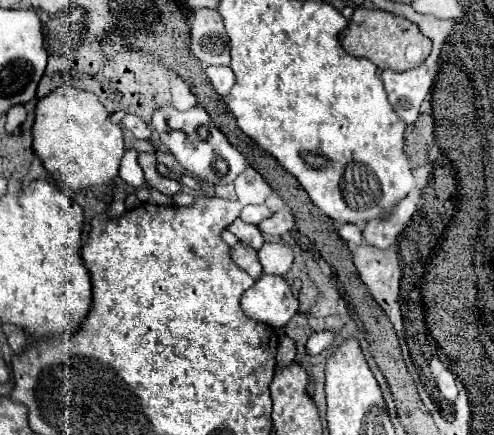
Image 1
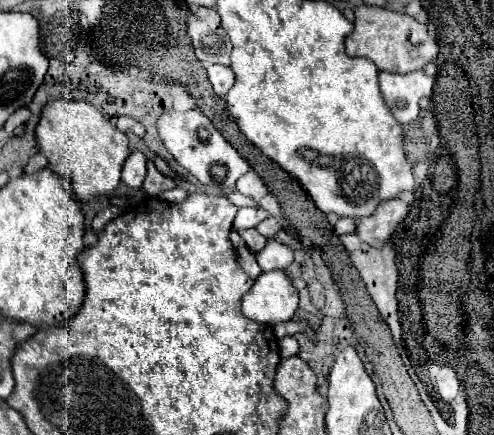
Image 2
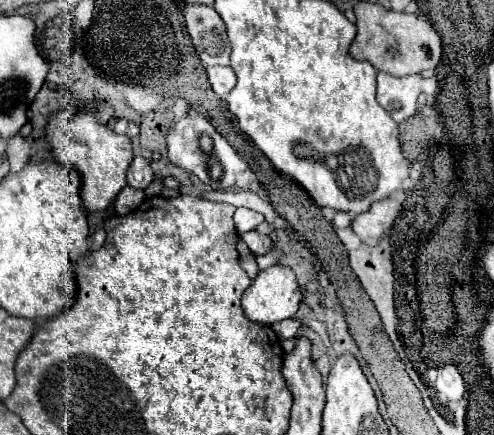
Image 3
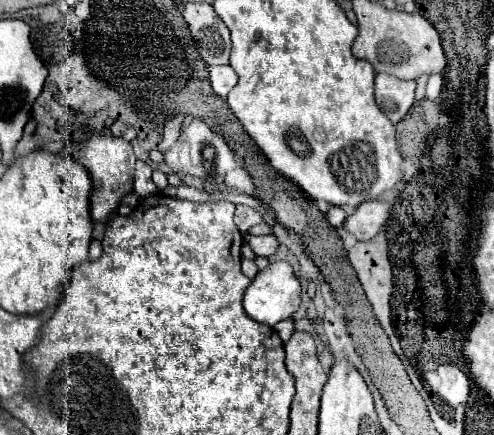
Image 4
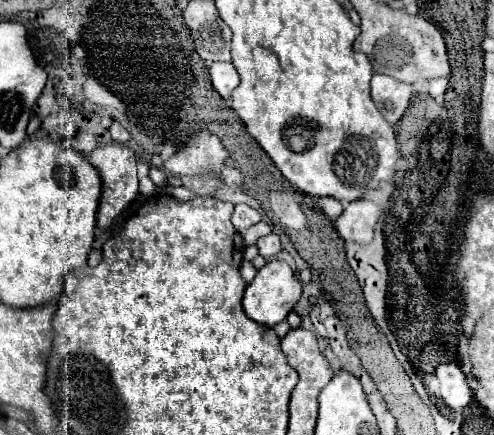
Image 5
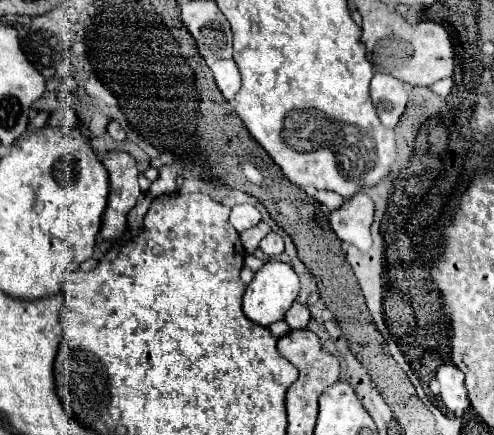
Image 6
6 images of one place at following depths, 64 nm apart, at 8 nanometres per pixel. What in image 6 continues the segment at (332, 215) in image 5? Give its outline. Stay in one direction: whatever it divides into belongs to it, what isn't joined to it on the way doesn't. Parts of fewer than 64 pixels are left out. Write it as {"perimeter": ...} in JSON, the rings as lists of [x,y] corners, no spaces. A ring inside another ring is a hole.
{"perimeter":[[[318,190],[314,198],[316,198],[322,206],[326,206],[330,212],[336,210],[336,208],[340,208],[340,204],[344,202],[338,194],[334,194],[334,192],[326,192],[326,190]]]}

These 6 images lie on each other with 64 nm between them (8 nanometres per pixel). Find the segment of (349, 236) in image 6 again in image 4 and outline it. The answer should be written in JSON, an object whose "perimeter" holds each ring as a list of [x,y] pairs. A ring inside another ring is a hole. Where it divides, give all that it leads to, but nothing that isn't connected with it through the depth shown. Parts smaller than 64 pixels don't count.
{"perimeter":[[[382,200],[364,202],[356,208],[356,212],[352,216],[348,216],[348,220],[344,222],[344,228],[350,234],[354,234],[358,240],[368,242],[388,222],[390,210],[392,210],[390,202],[382,202]]]}

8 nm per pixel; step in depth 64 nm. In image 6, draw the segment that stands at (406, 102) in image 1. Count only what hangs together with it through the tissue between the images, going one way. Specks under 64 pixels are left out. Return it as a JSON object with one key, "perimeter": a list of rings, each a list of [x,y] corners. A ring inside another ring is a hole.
{"perimeter":[[[374,74],[370,84],[370,96],[376,106],[376,112],[386,128],[394,128],[398,118],[404,112],[406,104],[406,86],[390,74]]]}

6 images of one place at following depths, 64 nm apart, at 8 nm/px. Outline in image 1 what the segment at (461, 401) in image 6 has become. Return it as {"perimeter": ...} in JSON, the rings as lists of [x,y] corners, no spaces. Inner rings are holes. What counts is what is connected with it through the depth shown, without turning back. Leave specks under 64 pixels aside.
{"perimeter":[[[446,367],[446,370],[438,376],[438,388],[440,388],[440,392],[446,396],[447,400],[453,400],[456,398],[458,389],[456,386],[454,374],[448,370]]]}

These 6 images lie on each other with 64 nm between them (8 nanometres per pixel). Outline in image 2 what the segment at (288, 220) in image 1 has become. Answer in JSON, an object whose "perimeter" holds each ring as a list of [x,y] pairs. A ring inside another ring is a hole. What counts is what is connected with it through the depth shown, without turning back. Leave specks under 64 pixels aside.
{"perimeter":[[[270,216],[270,218],[262,220],[262,222],[256,226],[256,230],[258,230],[262,236],[266,236],[266,238],[274,238],[274,234],[276,234],[280,228],[282,228],[282,226],[280,226],[280,216]]]}

